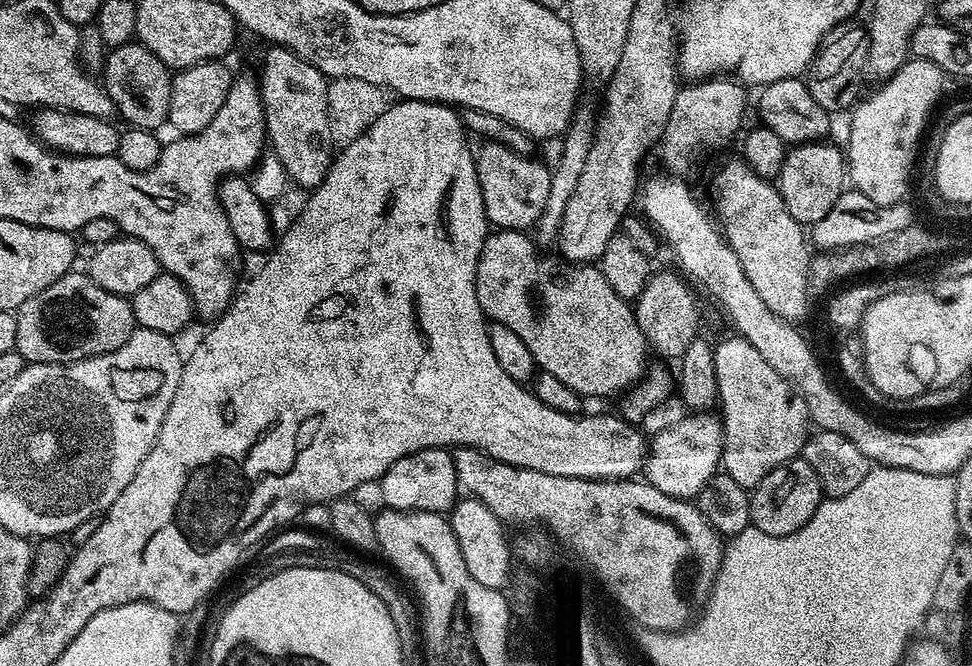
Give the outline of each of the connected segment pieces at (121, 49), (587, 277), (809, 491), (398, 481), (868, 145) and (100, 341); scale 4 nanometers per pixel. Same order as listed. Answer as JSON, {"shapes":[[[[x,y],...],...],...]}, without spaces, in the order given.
{"shapes":[[[[139,42],[120,44],[107,53],[103,70],[107,94],[113,100],[119,118],[121,116],[125,120],[125,125],[156,130],[160,123],[163,125],[167,121],[173,73],[149,48]]],[[[496,230],[484,239],[484,245],[480,251],[480,263],[476,265],[476,297],[485,317],[489,321],[514,330],[514,334],[518,334],[518,338],[522,338],[522,342],[526,342],[526,350],[530,350],[537,369],[554,374],[554,378],[566,382],[566,386],[570,386],[570,390],[574,390],[579,396],[591,398],[591,396],[612,396],[615,392],[627,393],[645,375],[644,363],[647,362],[648,356],[650,357],[650,349],[636,321],[633,305],[618,294],[614,294],[614,290],[610,290],[610,284],[600,273],[599,267],[592,264],[573,264],[563,258],[544,260],[540,264],[540,256],[536,253],[535,247],[537,248],[537,245],[534,243],[533,237],[531,235],[528,237],[528,234],[520,230]]],[[[803,458],[787,460],[782,466],[770,470],[770,474],[766,474],[766,478],[762,478],[762,482],[758,482],[758,486],[751,489],[751,527],[771,536],[789,536],[802,530],[802,526],[806,526],[806,522],[814,518],[823,499],[825,495],[820,488],[818,474],[814,474],[814,467]]],[[[423,448],[420,452],[398,458],[398,462],[391,464],[379,481],[384,508],[393,512],[439,512],[444,514],[458,499],[452,452],[447,448]]],[[[909,58],[891,78],[873,87],[876,89],[851,109],[846,176],[850,184],[852,180],[851,187],[866,194],[870,202],[878,202],[878,206],[885,208],[901,203],[907,197],[904,195],[908,192],[908,179],[912,176],[916,147],[937,107],[936,99],[944,88],[944,80],[946,73],[934,66],[934,62]]],[[[73,270],[66,273],[62,278],[58,278],[58,282],[54,282],[50,286],[46,286],[46,290],[42,290],[38,294],[34,294],[34,298],[30,298],[26,302],[22,302],[22,306],[15,309],[17,320],[17,342],[15,351],[22,354],[22,358],[29,364],[73,364],[76,360],[85,360],[91,356],[101,356],[107,352],[118,350],[118,346],[122,346],[122,342],[126,342],[126,338],[130,338],[133,328],[137,327],[136,319],[132,313],[131,303],[125,297],[118,294],[110,294],[110,290],[102,290],[102,286],[98,286],[98,282],[94,282],[89,278],[87,271]]]]}

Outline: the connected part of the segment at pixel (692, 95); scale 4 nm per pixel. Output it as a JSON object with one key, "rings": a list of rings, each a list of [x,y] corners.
{"rings":[[[724,74],[685,83],[676,93],[670,118],[664,127],[662,143],[659,145],[660,156],[668,167],[665,169],[684,168],[703,152],[720,148],[732,135],[737,135],[746,103],[744,91],[745,85],[739,79],[729,78]]]}

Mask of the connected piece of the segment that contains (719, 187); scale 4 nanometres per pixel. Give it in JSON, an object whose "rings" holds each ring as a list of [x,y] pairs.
{"rings":[[[736,158],[717,170],[712,196],[716,199],[715,219],[734,254],[738,254],[738,262],[742,262],[742,270],[746,270],[758,298],[778,318],[800,322],[808,312],[810,244],[805,229],[786,210],[779,187],[771,179],[754,174],[743,159]]]}

